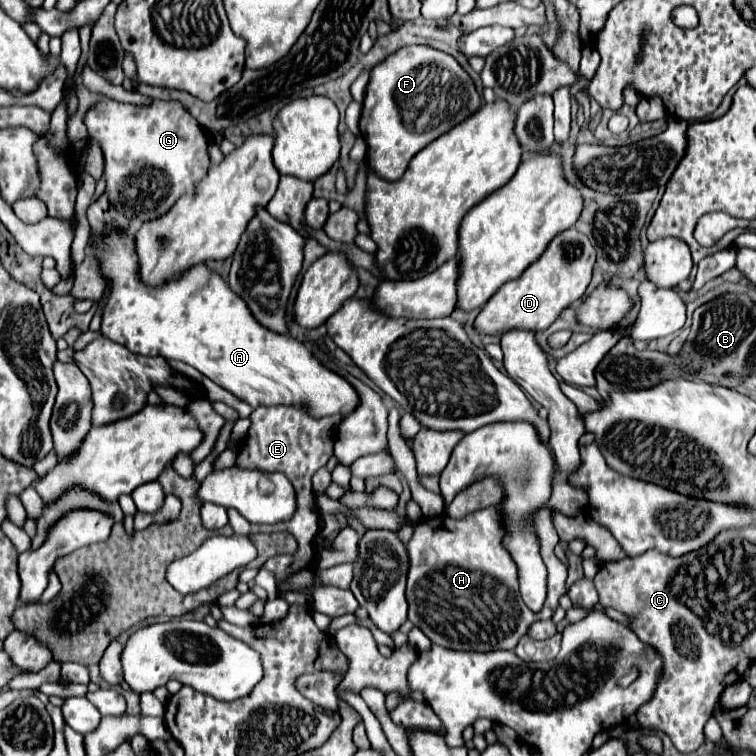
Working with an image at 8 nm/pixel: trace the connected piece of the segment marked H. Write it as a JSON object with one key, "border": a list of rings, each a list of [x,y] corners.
{"border":[[[497,506],[477,510],[475,514],[469,514],[463,520],[453,520],[447,516],[439,518],[423,518],[423,522],[417,522],[413,528],[413,536],[407,542],[407,554],[409,554],[409,572],[407,572],[407,604],[409,604],[409,620],[429,636],[433,644],[439,644],[449,650],[473,650],[473,652],[491,652],[491,650],[513,650],[521,636],[525,636],[527,626],[535,620],[549,620],[553,616],[553,610],[557,608],[557,600],[561,594],[565,594],[565,564],[553,554],[555,544],[559,542],[555,526],[553,526],[553,510],[543,508],[535,516],[535,526],[539,534],[539,542],[543,544],[543,560],[547,566],[547,600],[541,608],[541,612],[531,612],[525,602],[519,598],[519,586],[517,586],[517,570],[511,562],[511,556],[503,552],[501,548],[501,530],[499,530],[499,512]]]}

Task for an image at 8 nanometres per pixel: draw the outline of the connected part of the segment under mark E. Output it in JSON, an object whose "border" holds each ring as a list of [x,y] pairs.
{"border":[[[269,406],[269,408],[257,408],[253,410],[251,418],[251,428],[245,436],[245,440],[239,444],[239,456],[237,456],[237,466],[239,468],[249,468],[249,470],[267,470],[267,472],[283,472],[289,482],[295,488],[295,498],[297,498],[297,510],[295,514],[279,524],[251,524],[247,522],[237,510],[227,508],[229,524],[235,530],[235,534],[249,534],[249,532],[291,532],[299,544],[297,552],[293,554],[281,554],[269,558],[263,568],[275,574],[277,584],[283,584],[287,578],[301,570],[313,570],[313,592],[321,586],[337,586],[337,588],[349,588],[351,578],[353,578],[353,564],[337,564],[331,568],[313,568],[313,560],[317,556],[315,550],[315,538],[319,532],[319,508],[315,504],[315,492],[311,486],[311,476],[327,464],[329,456],[333,454],[333,440],[335,440],[335,430],[339,426],[339,418],[311,418],[303,414],[303,410],[295,410],[289,406]]]}

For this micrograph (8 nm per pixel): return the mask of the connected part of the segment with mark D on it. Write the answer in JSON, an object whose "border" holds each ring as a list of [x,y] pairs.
{"border":[[[575,228],[557,234],[537,262],[533,262],[519,278],[507,282],[495,292],[495,296],[489,298],[475,318],[475,330],[483,336],[503,336],[515,328],[531,330],[535,334],[547,330],[567,306],[585,294],[585,288],[591,282],[593,264],[595,248],[587,236]]]}

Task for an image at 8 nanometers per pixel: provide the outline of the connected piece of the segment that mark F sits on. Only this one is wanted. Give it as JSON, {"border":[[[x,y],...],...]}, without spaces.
{"border":[[[405,46],[395,54],[387,56],[369,72],[369,84],[365,90],[363,112],[361,112],[361,134],[367,144],[367,174],[375,172],[379,178],[393,182],[399,180],[413,158],[421,148],[449,132],[453,126],[461,124],[469,116],[473,116],[481,106],[481,96],[475,90],[471,76],[459,66],[459,62],[431,46]]]}

